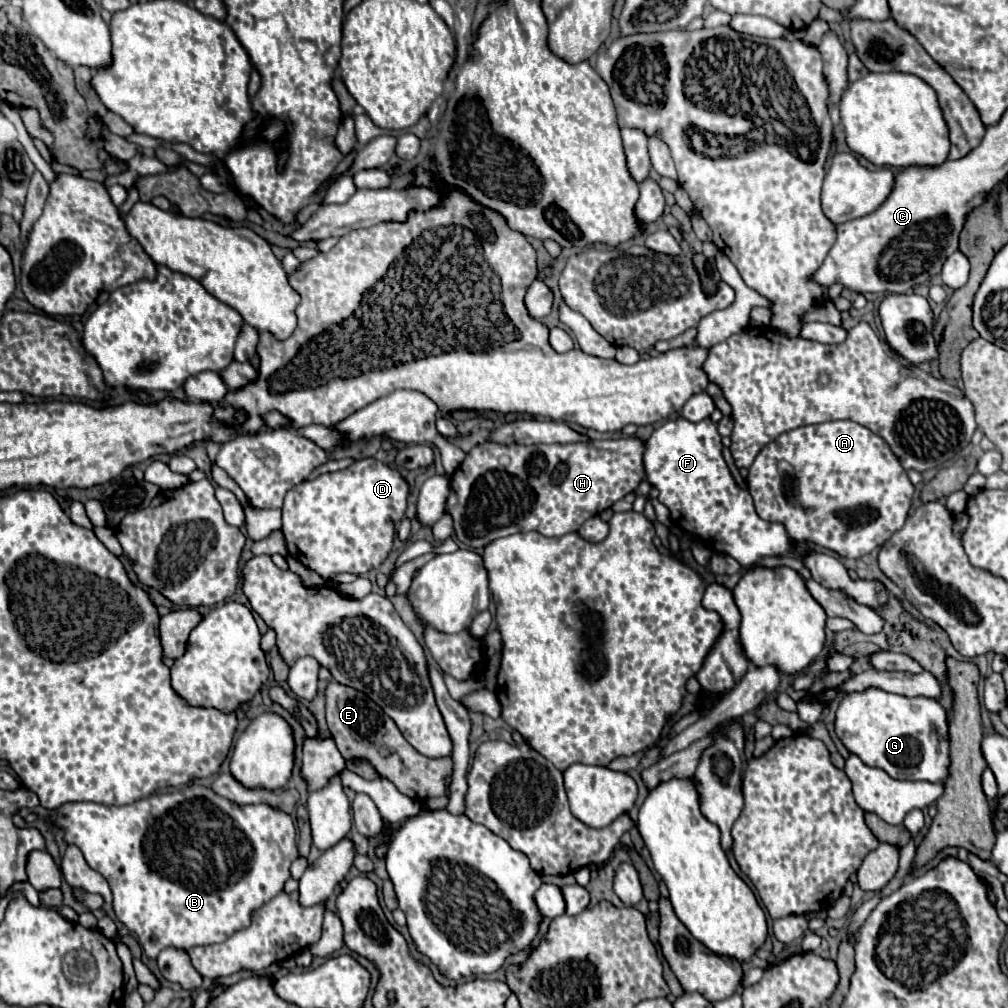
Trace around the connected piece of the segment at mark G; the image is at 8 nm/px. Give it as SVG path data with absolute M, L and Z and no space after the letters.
M877 688L845 696L837 708L835 732L851 754L857 754L865 766L885 770L897 780L943 782L949 768L947 714L937 700L907 698Z

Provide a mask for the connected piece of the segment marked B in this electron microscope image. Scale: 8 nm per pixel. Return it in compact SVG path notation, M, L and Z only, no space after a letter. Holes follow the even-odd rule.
M193 786L193 798L187 798L185 792L177 790L177 792L167 792L167 794L153 794L149 798L143 798L143 800L127 804L127 806L105 806L105 804L95 804L95 802L69 802L69 804L63 804L55 810L53 824L65 832L63 840L67 844L75 844L83 852L85 862L109 882L109 888L113 892L113 908L115 908L117 920L129 932L133 932L137 936L137 940L143 948L143 954L151 960L155 960L163 948L175 946L175 948L189 950L193 946L225 942L237 930L247 928L251 924L253 912L259 910L263 904L267 904L273 896L277 896L283 890L283 884L289 878L289 866L299 856L297 832L295 832L291 816L283 816L283 812L275 812L273 808L267 808L267 804L239 806L239 804L215 794L207 786ZM151 936L155 936L157 942L151 942Z

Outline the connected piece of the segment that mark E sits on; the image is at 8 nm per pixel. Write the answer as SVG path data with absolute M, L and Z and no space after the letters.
M335 680L329 682L325 690L327 702L327 726L329 732L345 760L363 758L369 760L375 770L391 780L399 792L413 800L427 800L447 794L447 778L453 774L453 760L427 760L427 756L419 754L399 732L395 722L359 690L339 684Z

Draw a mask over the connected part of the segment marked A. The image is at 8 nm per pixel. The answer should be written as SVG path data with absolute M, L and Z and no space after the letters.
M851 420L781 434L759 452L747 484L763 520L781 522L797 542L817 544L847 558L869 554L903 528L915 492L885 440Z

